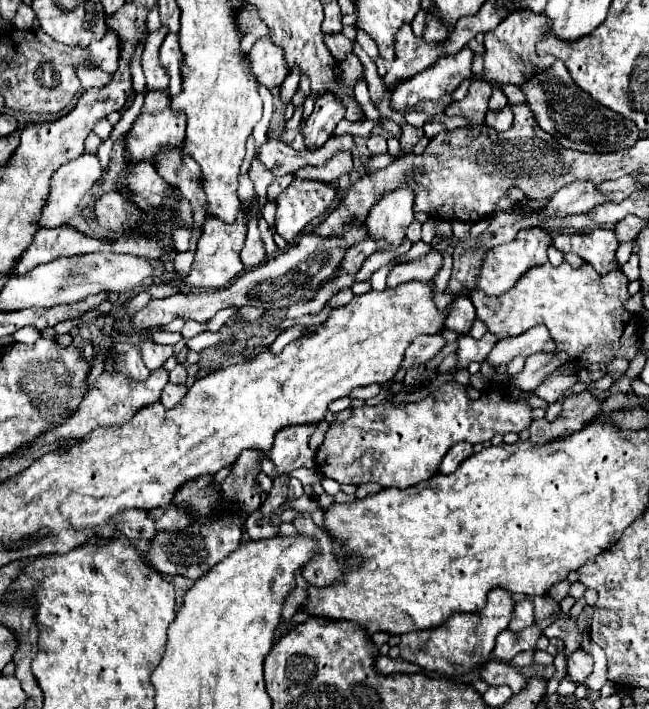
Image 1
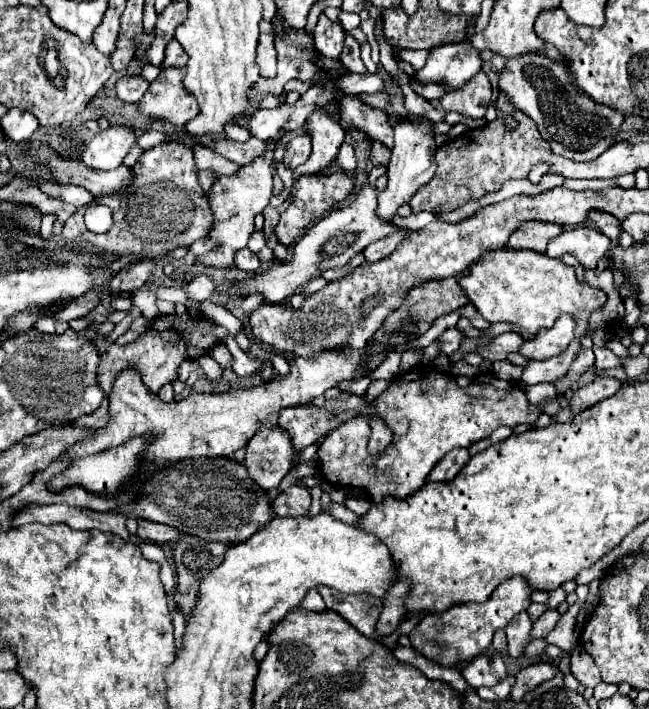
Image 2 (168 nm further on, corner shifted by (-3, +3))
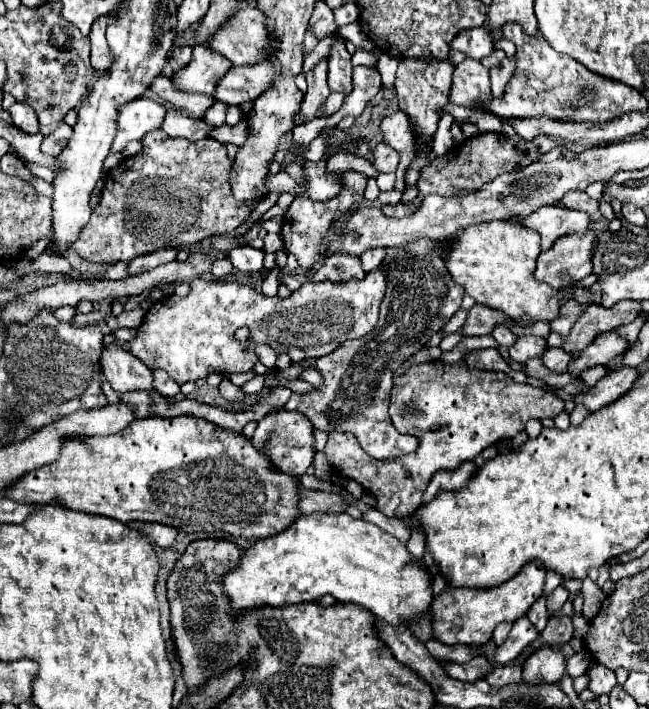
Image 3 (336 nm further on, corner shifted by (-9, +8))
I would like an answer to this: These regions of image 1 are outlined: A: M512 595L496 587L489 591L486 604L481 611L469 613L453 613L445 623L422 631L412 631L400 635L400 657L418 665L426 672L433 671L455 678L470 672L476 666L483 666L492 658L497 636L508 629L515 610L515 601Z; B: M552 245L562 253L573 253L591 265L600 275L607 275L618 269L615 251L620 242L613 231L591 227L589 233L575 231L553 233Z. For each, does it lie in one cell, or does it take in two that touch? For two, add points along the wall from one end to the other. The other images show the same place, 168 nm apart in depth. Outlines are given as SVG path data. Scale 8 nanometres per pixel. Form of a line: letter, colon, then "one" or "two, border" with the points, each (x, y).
A: one
B: one

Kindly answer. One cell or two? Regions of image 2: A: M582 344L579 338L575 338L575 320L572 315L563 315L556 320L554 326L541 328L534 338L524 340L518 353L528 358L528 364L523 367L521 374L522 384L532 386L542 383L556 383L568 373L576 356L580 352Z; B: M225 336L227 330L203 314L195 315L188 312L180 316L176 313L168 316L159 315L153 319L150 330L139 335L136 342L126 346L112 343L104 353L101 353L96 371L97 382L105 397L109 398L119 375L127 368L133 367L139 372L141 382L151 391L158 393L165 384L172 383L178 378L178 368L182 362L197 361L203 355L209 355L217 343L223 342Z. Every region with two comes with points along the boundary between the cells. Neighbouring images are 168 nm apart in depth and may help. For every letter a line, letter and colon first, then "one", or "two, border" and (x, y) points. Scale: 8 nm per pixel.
A: two, border (574, 336), (569, 344), (559, 353), (545, 359), (530, 359), (528, 361)
B: one

